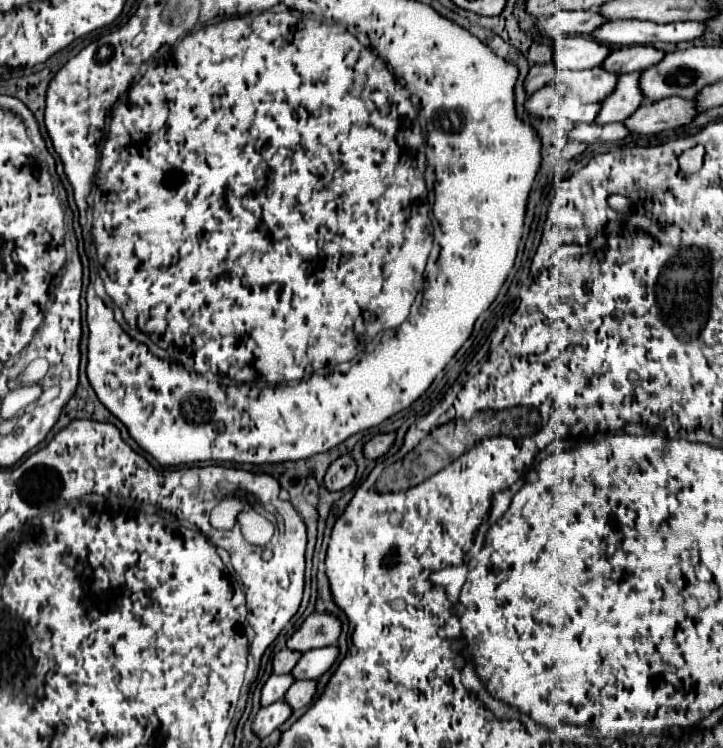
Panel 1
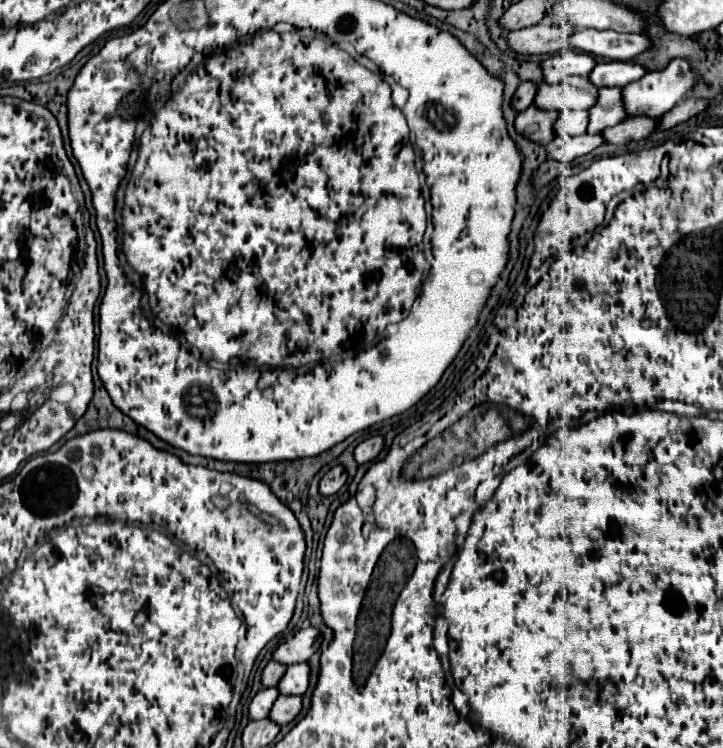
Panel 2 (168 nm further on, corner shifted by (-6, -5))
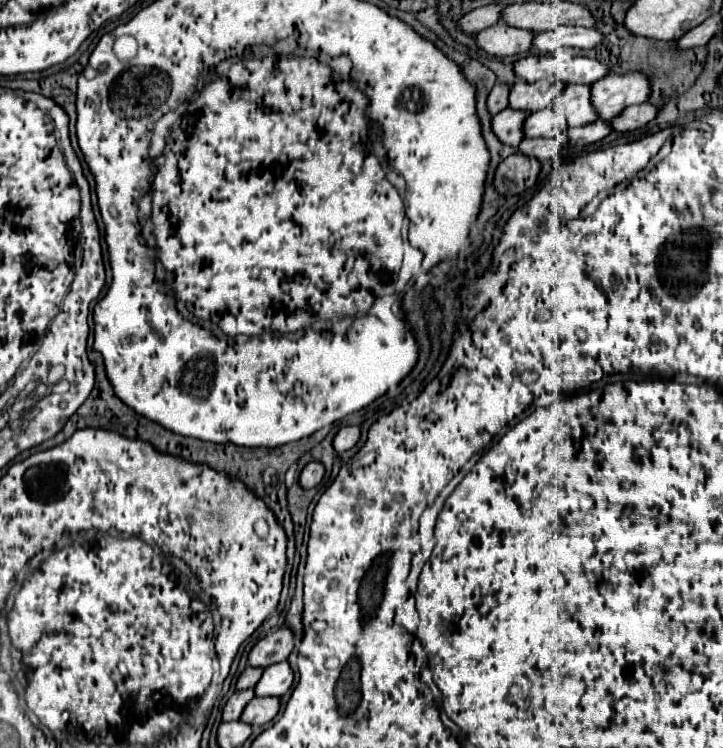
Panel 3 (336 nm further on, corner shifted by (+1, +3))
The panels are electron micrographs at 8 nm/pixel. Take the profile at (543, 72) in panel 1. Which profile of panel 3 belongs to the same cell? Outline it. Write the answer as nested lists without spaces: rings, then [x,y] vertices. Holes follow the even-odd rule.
[[[495,83],[493,91],[487,97],[487,107],[489,107],[491,115],[497,115],[499,111],[509,107],[509,87],[511,85],[507,85],[507,83]]]

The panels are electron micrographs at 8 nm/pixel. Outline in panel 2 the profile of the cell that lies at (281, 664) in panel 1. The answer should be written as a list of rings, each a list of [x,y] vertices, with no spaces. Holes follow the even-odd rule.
[[[270,661],[262,671],[262,687],[276,687],[280,677],[284,675],[284,671],[286,671],[284,665],[280,665],[276,661]]]

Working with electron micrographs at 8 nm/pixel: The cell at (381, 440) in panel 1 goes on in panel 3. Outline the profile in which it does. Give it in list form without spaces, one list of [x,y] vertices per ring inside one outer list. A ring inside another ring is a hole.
[[[343,427],[337,435],[335,435],[335,441],[333,441],[333,447],[337,453],[343,453],[343,451],[349,451],[357,445],[361,437],[361,429],[359,427]]]

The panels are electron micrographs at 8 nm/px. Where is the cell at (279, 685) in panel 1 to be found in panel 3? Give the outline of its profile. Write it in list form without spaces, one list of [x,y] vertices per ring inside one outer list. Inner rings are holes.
[[[253,689],[235,691],[235,693],[229,697],[229,701],[227,701],[225,709],[223,709],[223,721],[237,721],[237,719],[241,719],[241,713],[243,713],[245,705],[247,705],[253,697],[255,697],[255,691],[253,691]]]

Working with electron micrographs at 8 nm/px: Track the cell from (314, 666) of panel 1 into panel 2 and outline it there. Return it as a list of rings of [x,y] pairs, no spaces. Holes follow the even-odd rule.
[[[306,663],[290,665],[278,683],[280,695],[304,695],[310,681],[310,667]]]

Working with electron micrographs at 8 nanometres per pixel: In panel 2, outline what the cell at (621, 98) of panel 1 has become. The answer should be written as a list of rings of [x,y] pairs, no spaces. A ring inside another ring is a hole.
[[[620,87],[598,89],[598,101],[588,109],[588,133],[596,135],[614,123],[624,121],[624,107],[620,105]]]

